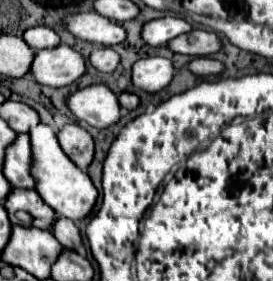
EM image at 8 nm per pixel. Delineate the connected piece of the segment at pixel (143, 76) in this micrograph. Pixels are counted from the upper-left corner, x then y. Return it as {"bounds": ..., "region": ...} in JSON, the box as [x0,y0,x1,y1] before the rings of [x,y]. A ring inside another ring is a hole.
{"bounds":[132,58,174,92],"region":[[[142,58],[132,66],[132,84],[144,92],[160,92],[170,84],[174,66],[168,58]]]}

